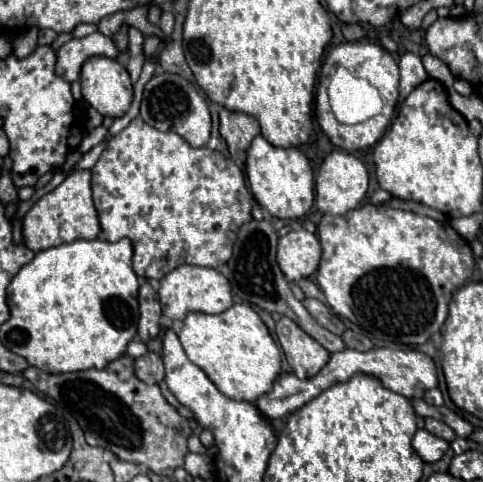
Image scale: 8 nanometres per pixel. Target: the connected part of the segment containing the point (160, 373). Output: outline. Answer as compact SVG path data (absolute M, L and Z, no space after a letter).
M148 351L136 359L136 375L144 383L160 383L164 379L164 361L162 355Z

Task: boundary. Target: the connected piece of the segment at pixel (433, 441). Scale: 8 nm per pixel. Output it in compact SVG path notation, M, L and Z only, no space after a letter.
M418 429L414 439L412 439L412 449L418 453L418 457L426 463L434 463L438 459L442 459L442 455L446 453L448 449L448 441L428 433L426 429Z

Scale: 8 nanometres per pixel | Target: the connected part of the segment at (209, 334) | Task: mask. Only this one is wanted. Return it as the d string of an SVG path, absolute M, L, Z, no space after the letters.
M232 305L220 315L190 313L180 331L188 359L198 365L220 393L234 401L256 401L268 393L282 369L282 355L268 327L250 305Z

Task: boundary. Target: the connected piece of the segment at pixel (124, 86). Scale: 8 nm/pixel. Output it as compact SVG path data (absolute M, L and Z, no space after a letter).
M92 57L82 67L82 95L100 115L122 117L132 103L132 81L128 71L108 57Z

